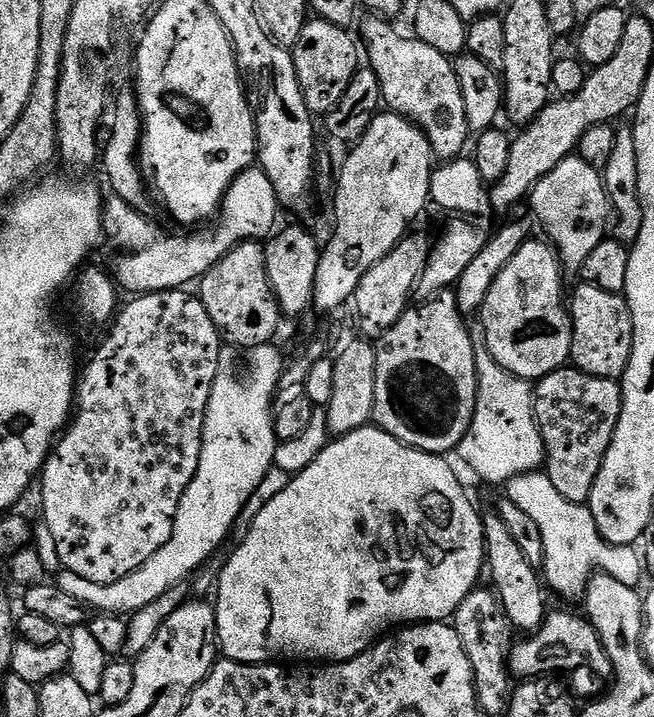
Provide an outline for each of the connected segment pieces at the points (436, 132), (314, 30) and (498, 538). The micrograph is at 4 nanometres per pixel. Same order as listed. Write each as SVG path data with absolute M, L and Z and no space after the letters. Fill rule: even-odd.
M379 14L365 15L360 32L368 43L366 60L371 68L384 67L384 80L380 83L383 103L391 111L408 117L428 136L433 153L441 161L457 159L464 147L470 144L470 129L466 118L466 102L462 80L452 69L453 61L417 40L415 35L403 36L391 19ZM392 68L392 72L388 72ZM469 136L469 140L468 140Z
M323 18L309 19L304 25L298 42L290 49L294 70L298 70L298 82L306 98L306 106L313 117L324 118L342 102L357 69L362 64L362 52L356 49L347 27L331 24Z
M484 512L484 546L486 549L486 568L492 571L494 591L500 597L502 606L506 610L508 620L513 629L520 634L531 634L544 623L544 617L550 611L548 600L544 597L545 585L539 571L532 569L528 556L522 545L516 541L514 533L508 529L508 524L496 512Z

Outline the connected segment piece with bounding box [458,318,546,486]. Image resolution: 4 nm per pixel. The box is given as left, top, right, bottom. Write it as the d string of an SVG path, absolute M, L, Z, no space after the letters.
M478 318L470 324L470 356L474 361L476 413L470 430L460 444L458 455L486 483L504 486L516 476L537 471L546 460L546 442L540 436L540 427L536 424L534 388L529 381L511 376L494 359L490 354L490 346L486 346L484 323Z

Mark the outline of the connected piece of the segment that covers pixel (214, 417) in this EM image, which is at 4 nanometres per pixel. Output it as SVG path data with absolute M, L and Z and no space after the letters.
M280 366L252 368L245 376L239 376L232 368L221 367L204 419L198 470L180 499L170 542L118 582L99 584L79 574L61 571L54 583L69 600L97 608L95 611L100 614L131 614L142 610L142 606L150 606L150 602L158 602L162 594L181 587L188 575L199 573L207 565L204 563L219 550L228 531L231 533L235 529L238 514L246 506L250 494L258 490L258 482L262 482L274 467L278 439L273 420L273 397L283 372Z

